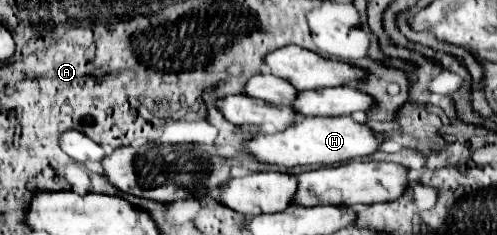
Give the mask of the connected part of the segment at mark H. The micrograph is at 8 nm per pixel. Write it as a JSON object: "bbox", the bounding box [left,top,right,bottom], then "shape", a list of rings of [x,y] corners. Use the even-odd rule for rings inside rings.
{"bbox":[249,117,385,167],"shape":[[[301,117],[283,133],[275,135],[257,135],[249,143],[249,153],[263,163],[297,167],[297,165],[337,165],[351,159],[361,159],[377,153],[385,143],[373,129],[365,123],[357,123],[351,117]]]}

